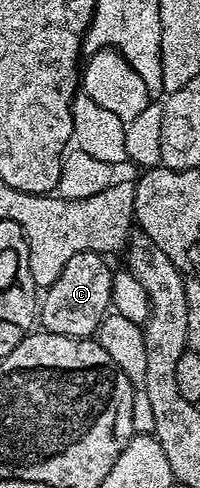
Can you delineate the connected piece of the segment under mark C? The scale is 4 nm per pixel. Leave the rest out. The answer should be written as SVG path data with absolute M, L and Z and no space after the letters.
M98 251L74 253L66 261L58 281L43 292L38 303L38 323L41 328L62 337L91 339L97 334L104 316L110 311L112 303L112 271L103 254Z

